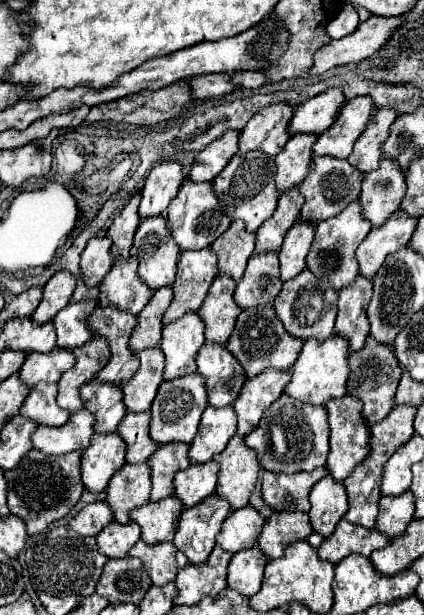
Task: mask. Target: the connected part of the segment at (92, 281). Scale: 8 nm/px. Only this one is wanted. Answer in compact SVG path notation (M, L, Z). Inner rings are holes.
M94 237L88 241L86 249L82 251L80 257L80 271L82 279L88 287L98 287L104 279L104 275L112 267L112 257L110 257L110 245L112 241L108 237Z

